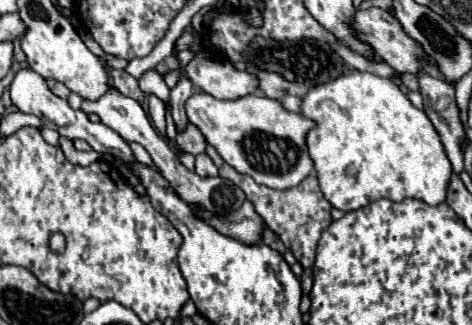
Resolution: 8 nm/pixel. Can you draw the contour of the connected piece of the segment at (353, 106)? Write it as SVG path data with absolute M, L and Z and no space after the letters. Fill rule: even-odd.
M346 70L334 82L320 84L308 92L302 98L302 114L316 122L316 128L308 132L308 150L310 158L314 160L322 194L334 208L352 212L380 198L388 198L392 202L416 198L430 206L442 204L446 200L452 164L444 152L440 134L424 110L416 108L390 78L380 78L370 72Z

